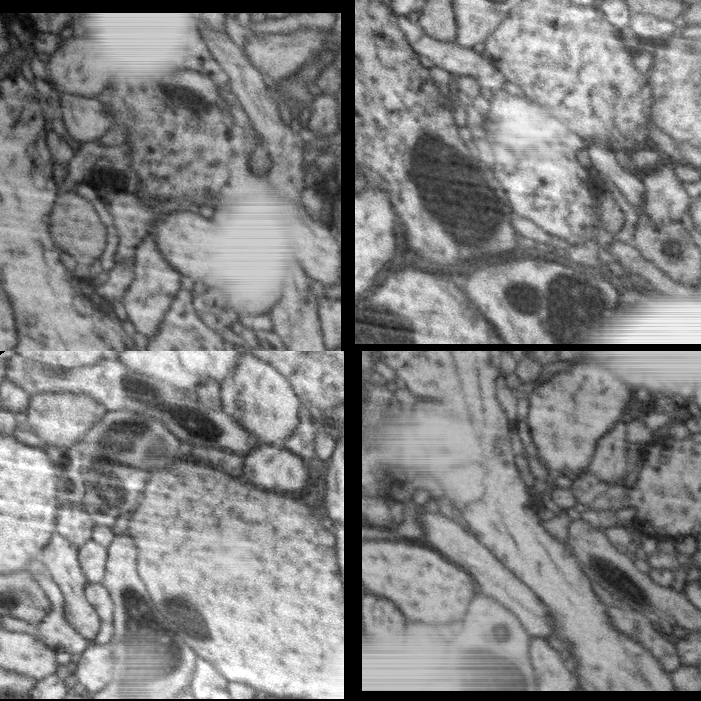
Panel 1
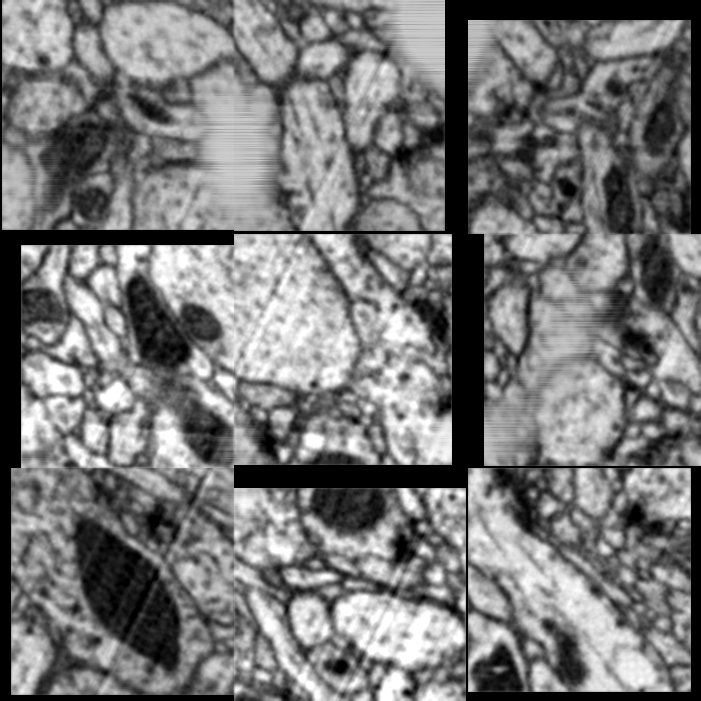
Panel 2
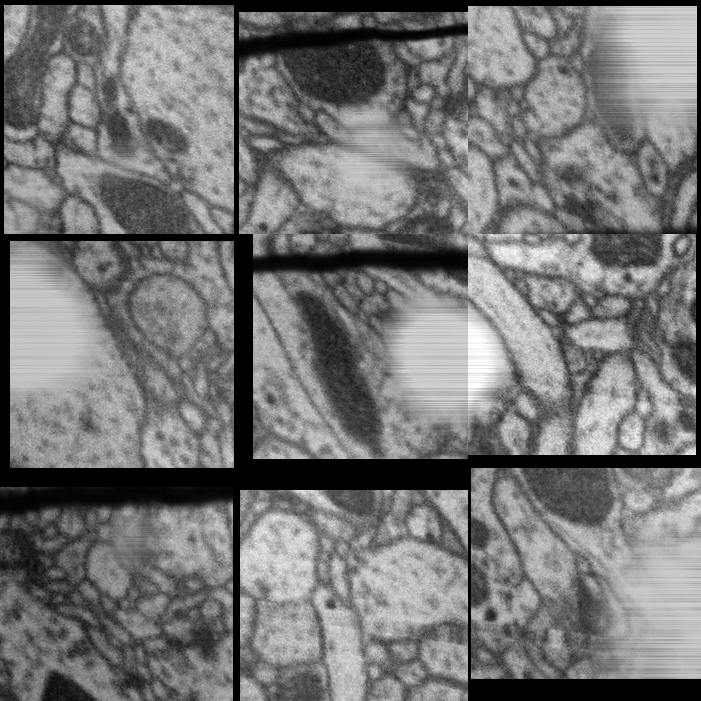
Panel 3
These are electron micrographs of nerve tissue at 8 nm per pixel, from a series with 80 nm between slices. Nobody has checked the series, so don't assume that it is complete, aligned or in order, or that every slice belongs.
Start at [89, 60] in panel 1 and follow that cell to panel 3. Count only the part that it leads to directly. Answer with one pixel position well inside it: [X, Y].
[612, 395]

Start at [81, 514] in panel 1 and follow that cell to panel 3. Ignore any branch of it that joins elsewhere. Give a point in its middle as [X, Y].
[62, 79]

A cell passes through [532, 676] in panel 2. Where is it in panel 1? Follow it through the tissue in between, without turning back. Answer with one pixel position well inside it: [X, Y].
[555, 682]

